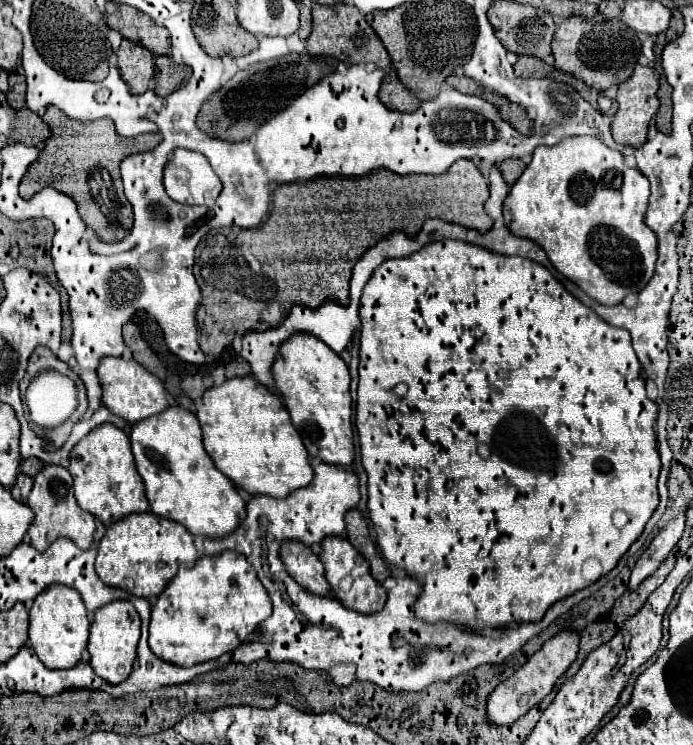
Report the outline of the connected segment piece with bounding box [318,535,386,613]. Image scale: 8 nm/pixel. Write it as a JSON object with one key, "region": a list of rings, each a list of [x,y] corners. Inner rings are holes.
{"region":[[[338,535],[324,537],[320,545],[322,545],[322,551],[320,551],[318,557],[324,563],[324,573],[326,573],[326,579],[330,583],[332,595],[346,609],[352,609],[352,611],[358,611],[358,613],[376,613],[378,609],[382,609],[384,603],[386,603],[386,591],[384,591],[384,587],[380,587],[374,581],[374,577],[370,575],[368,563],[358,553],[358,549],[354,549],[354,545],[350,545],[348,539],[342,539]],[[342,581],[346,581],[346,583],[342,583]]]}

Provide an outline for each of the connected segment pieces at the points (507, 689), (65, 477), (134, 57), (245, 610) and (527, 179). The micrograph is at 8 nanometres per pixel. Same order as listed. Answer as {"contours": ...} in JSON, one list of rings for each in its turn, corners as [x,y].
{"contours":[[[[564,631],[556,635],[554,639],[546,641],[540,651],[536,651],[526,665],[522,665],[510,679],[502,681],[494,693],[486,701],[486,719],[492,725],[508,727],[514,721],[518,721],[522,715],[526,715],[534,705],[538,705],[556,685],[560,675],[574,663],[578,653],[578,633]]],[[[46,465],[36,477],[34,477],[34,487],[28,497],[28,505],[34,511],[34,521],[30,525],[30,543],[38,551],[46,551],[50,543],[54,543],[58,537],[70,537],[80,549],[88,549],[92,545],[92,535],[94,535],[94,515],[86,513],[80,509],[80,505],[74,499],[74,489],[72,489],[72,475],[64,467],[50,467]]],[[[122,39],[118,49],[118,69],[132,93],[144,93],[150,87],[150,79],[154,75],[154,55],[142,45]]],[[[234,551],[206,555],[196,559],[192,567],[178,569],[176,577],[156,597],[148,643],[156,657],[190,667],[238,647],[270,613],[270,597],[246,557]]],[[[576,135],[556,145],[540,145],[520,179],[512,185],[504,201],[506,227],[520,237],[536,241],[552,265],[572,279],[588,297],[616,305],[630,293],[638,293],[654,275],[658,239],[644,223],[650,197],[650,181],[636,167],[628,167],[624,155],[606,147],[598,137]]]]}

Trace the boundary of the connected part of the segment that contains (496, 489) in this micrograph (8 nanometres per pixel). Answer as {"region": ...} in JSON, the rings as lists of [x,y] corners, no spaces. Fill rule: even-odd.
{"region":[[[452,239],[432,241],[430,245],[424,245],[418,253],[384,261],[374,271],[374,277],[370,277],[370,281],[364,287],[364,293],[360,299],[360,323],[362,323],[362,327],[360,327],[360,369],[358,369],[360,381],[358,381],[354,425],[356,425],[358,441],[360,441],[360,457],[362,457],[360,461],[368,475],[368,511],[370,511],[370,521],[374,525],[378,547],[380,547],[384,559],[394,567],[410,571],[408,575],[422,585],[422,593],[418,595],[418,599],[414,603],[418,619],[422,619],[426,623],[446,621],[446,623],[458,625],[466,631],[474,631],[474,629],[484,631],[484,629],[504,627],[510,623],[540,621],[550,605],[588,587],[616,567],[620,557],[640,537],[640,533],[644,531],[644,525],[648,523],[648,519],[652,517],[652,513],[656,511],[658,501],[660,501],[658,487],[656,487],[658,475],[660,475],[660,455],[658,455],[658,441],[656,441],[656,431],[654,431],[656,417],[658,417],[658,403],[648,399],[648,395],[646,395],[646,381],[642,375],[642,365],[632,349],[630,333],[626,333],[624,329],[618,329],[614,325],[606,325],[606,321],[602,321],[602,317],[598,317],[590,307],[586,307],[580,299],[576,299],[572,293],[568,293],[566,287],[544,265],[538,265],[536,261],[528,261],[526,257],[502,257],[500,253],[490,253],[490,249],[482,249],[480,245],[466,245],[466,241],[452,241]],[[396,383],[408,385],[408,397],[400,399],[394,395],[386,395],[390,391],[390,387]]]}

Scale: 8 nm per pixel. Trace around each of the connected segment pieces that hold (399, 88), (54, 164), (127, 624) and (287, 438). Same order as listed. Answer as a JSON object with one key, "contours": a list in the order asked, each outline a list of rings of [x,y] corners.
{"contours":[[[[394,69],[382,79],[380,99],[382,99],[382,103],[386,107],[396,109],[396,111],[410,113],[410,111],[416,111],[420,107],[420,99],[400,83],[400,79],[398,79]]],[[[48,105],[42,119],[48,123],[52,135],[40,151],[40,157],[28,167],[20,181],[22,197],[32,197],[38,193],[38,183],[50,183],[54,189],[68,193],[76,201],[84,223],[92,227],[102,241],[124,239],[132,229],[132,207],[124,197],[118,165],[132,153],[154,149],[160,143],[160,133],[126,139],[116,133],[112,119],[80,123],[68,119],[52,105]]],[[[112,601],[110,605],[96,609],[90,623],[90,639],[88,639],[90,665],[96,671],[96,675],[108,683],[124,681],[132,671],[138,639],[140,639],[140,617],[130,601]]],[[[234,377],[206,389],[202,405],[202,413],[196,415],[202,427],[204,449],[234,485],[250,495],[286,497],[312,481],[314,471],[308,451],[290,423],[282,399],[268,387],[250,377]]]]}

